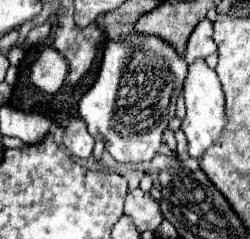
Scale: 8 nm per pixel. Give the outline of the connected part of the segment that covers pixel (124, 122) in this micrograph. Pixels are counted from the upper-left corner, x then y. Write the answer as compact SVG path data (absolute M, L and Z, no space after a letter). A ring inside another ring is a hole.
M129 33L121 41L107 41L101 73L95 85L79 101L79 115L87 123L89 133L105 143L105 149L111 153L115 161L119 163L151 161L161 147L167 123L175 117L175 101L179 91L183 89L185 73L187 73L187 63L183 61L183 57L173 53L173 49L159 37Z

